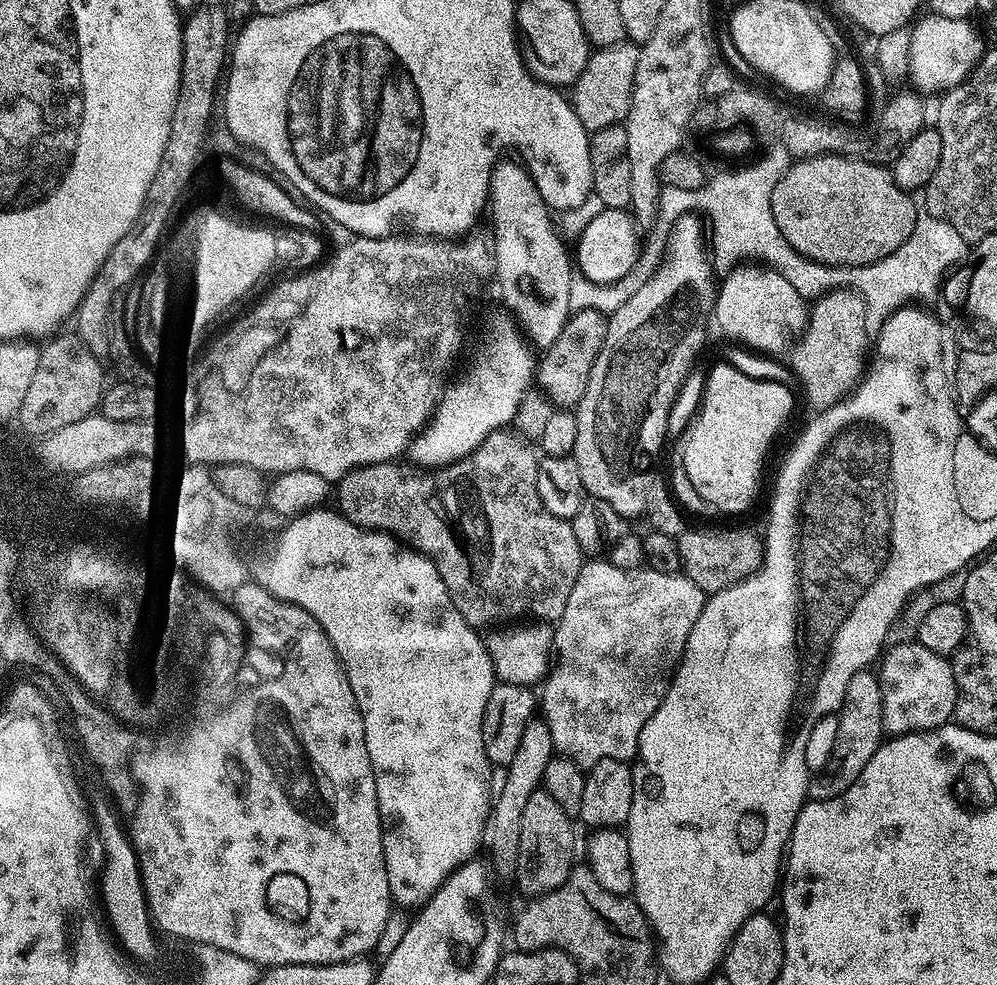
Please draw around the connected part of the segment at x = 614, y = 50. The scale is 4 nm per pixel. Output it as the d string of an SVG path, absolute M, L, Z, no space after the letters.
M631 42L598 48L589 55L586 70L582 70L582 74L570 88L570 103L578 114L585 133L591 134L611 124L627 121L639 57L639 47Z

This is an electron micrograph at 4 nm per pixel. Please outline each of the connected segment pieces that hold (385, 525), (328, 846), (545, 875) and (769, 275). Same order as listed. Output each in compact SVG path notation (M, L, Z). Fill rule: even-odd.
M501 430L486 437L470 454L454 461L453 464L444 465L443 468L425 470L408 462L400 463L404 462L367 464L346 473L338 482L338 488L340 488L338 511L340 515L357 524L359 528L367 528L370 532L388 532L407 547L415 548L422 555L429 556L434 562L438 574L442 574L442 582L446 582L446 590L450 590L450 598L454 602L454 606L460 611L462 618L466 618L466 622L477 630L484 630L489 626L499 625L501 622L512 622L517 618L535 618L540 622L559 621L562 610L566 610L570 590L574 590L574 582L578 582L578 574L586 563L586 556L579 548L571 523L550 514L550 510L546 510L546 506L542 506L542 498L538 498L538 466L540 461L537 449L529 441L515 431Z
M259 582L244 583L231 593L230 598L235 604L240 605L240 610L244 614L244 618L251 625L252 637L259 645L267 645L278 651L284 650L285 656L290 660L288 663L288 672L284 679L268 686L266 691L256 697L248 707L248 720L252 720L252 732L248 732L248 736L244 736L244 744L240 744L240 756L244 756L243 768L248 768L248 776L240 776L239 764L228 764L228 760L220 760L220 756L164 756L163 760L145 764L142 767L141 781L144 784L144 801L140 807L140 815L136 819L136 841L132 843L135 848L137 862L140 868L141 882L144 886L145 898L148 902L148 910L151 913L151 919L154 921L155 927L161 933L176 935L178 939L193 940L194 942L209 943L210 946L221 948L222 950L230 950L230 954L238 954L238 958L246 958L252 964L257 966L275 966L278 964L341 964L347 960L358 960L367 957L373 951L378 942L378 938L382 935L382 929L386 926L386 922L394 915L394 901L392 891L390 890L390 882L386 874L386 858L384 857L384 831L380 825L380 811L378 810L378 794L376 793L376 779L374 778L374 770L370 766L370 754L366 754L366 742L364 741L364 716L360 712L358 702L354 698L354 690L350 686L350 678L346 674L344 664L340 660L331 637L324 632L322 625L307 612L305 608L289 609L287 605L280 605L282 597L274 595L270 590L264 588ZM277 892L278 895L284 896L305 896L308 899L308 916L304 916L301 920L295 920L292 916L287 916L284 912L275 912L268 905L268 896L272 896Z
M537 790L530 794L522 814L514 873L514 881L516 880L524 898L537 898L558 890L558 886L562 886L562 882L566 882L566 878L572 873L572 851L576 848L576 832L572 829L572 824L573 817L564 813L562 806L558 806L558 802L554 802L548 792Z
M740 266L727 273L723 280L716 294L714 324L726 335L733 336L752 348L761 348L764 352L780 352L803 333L808 323L809 309L804 297L798 294L798 290L794 290L794 286L790 286L790 282L786 282L786 278L782 278L782 274L767 266Z

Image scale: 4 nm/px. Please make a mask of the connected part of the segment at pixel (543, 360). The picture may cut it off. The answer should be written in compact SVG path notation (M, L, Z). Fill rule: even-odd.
M598 309L573 311L566 326L562 326L562 334L554 338L549 348L543 349L536 365L534 380L539 391L556 408L575 409L582 394L586 394L586 382L590 382L590 370L594 370L594 358L598 358L598 350L602 350L607 329L608 316Z

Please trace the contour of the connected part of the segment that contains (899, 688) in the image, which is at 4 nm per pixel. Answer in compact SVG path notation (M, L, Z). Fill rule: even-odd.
M919 642L892 644L879 661L878 679L880 727L889 737L940 728L953 719L956 711L956 683L949 657L934 654L934 650L926 650L926 646Z

